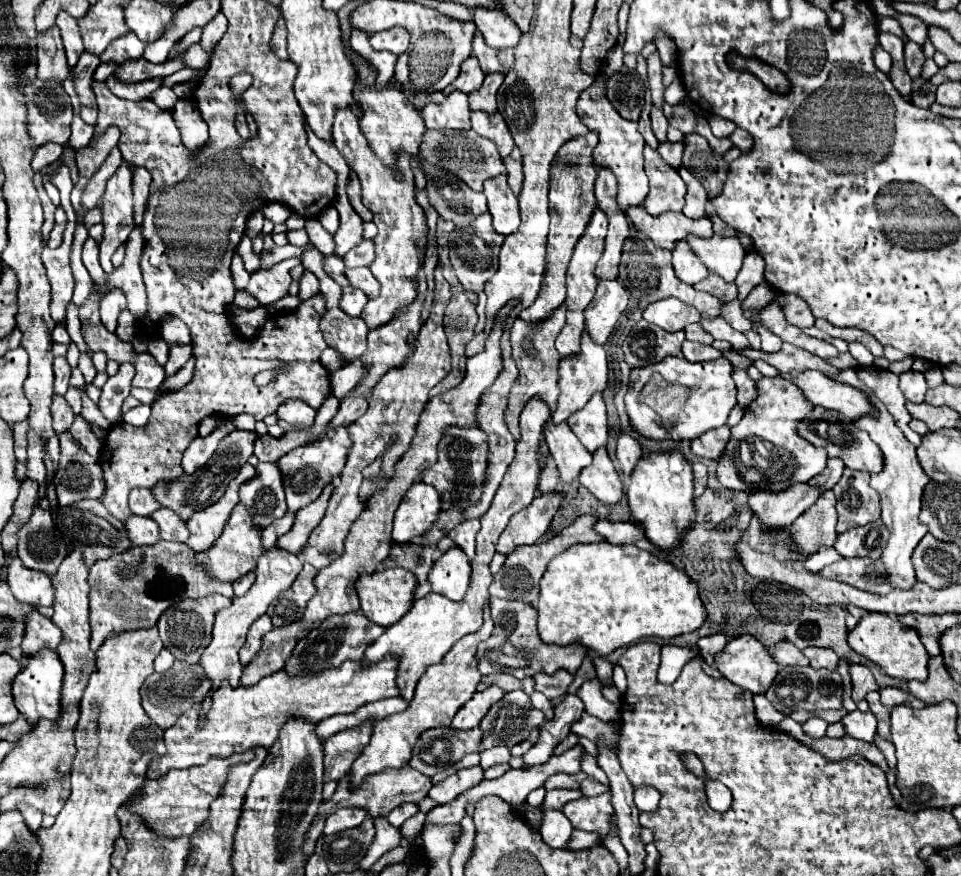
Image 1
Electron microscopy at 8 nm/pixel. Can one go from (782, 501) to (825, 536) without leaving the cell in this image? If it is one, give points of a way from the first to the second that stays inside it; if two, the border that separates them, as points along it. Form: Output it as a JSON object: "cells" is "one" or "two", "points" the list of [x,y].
{"cells":"two","points":[[789,529],[791,524],[794,524],[794,521],[803,515],[803,512],[806,512],[815,504],[821,497],[822,491]]}

